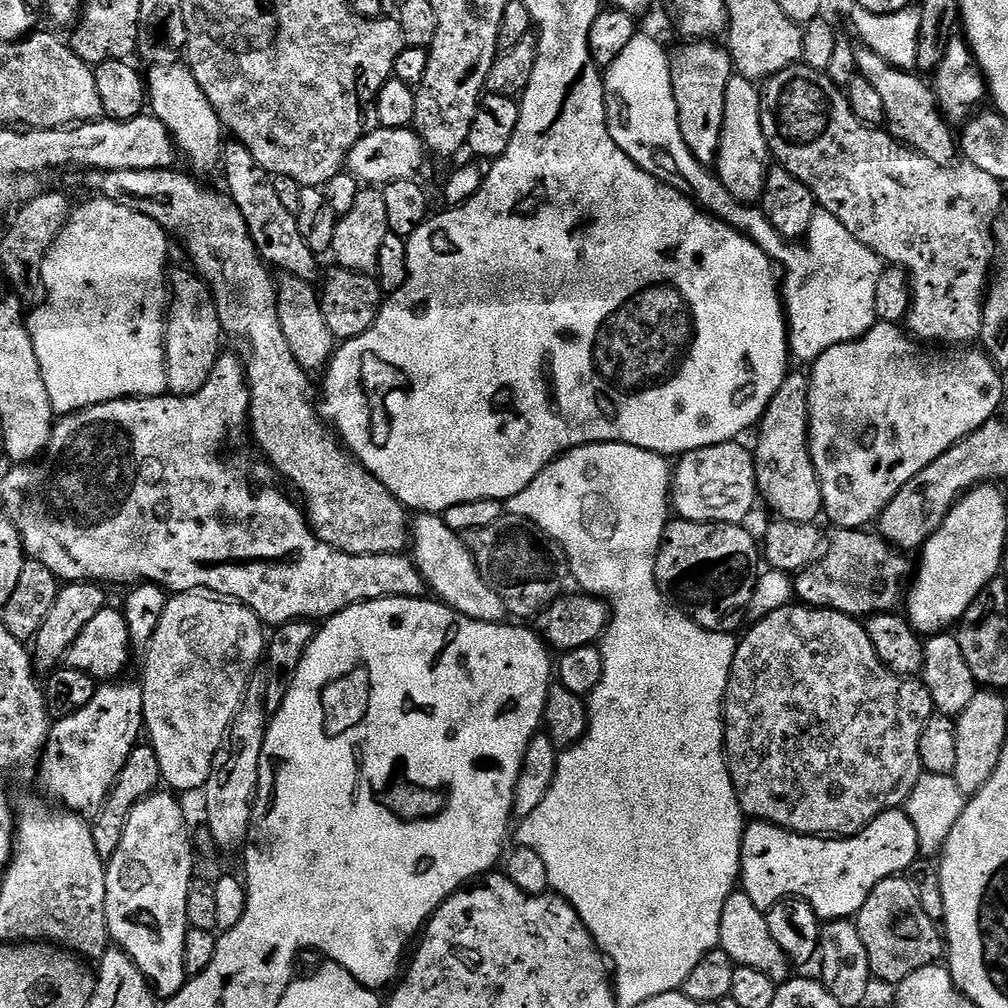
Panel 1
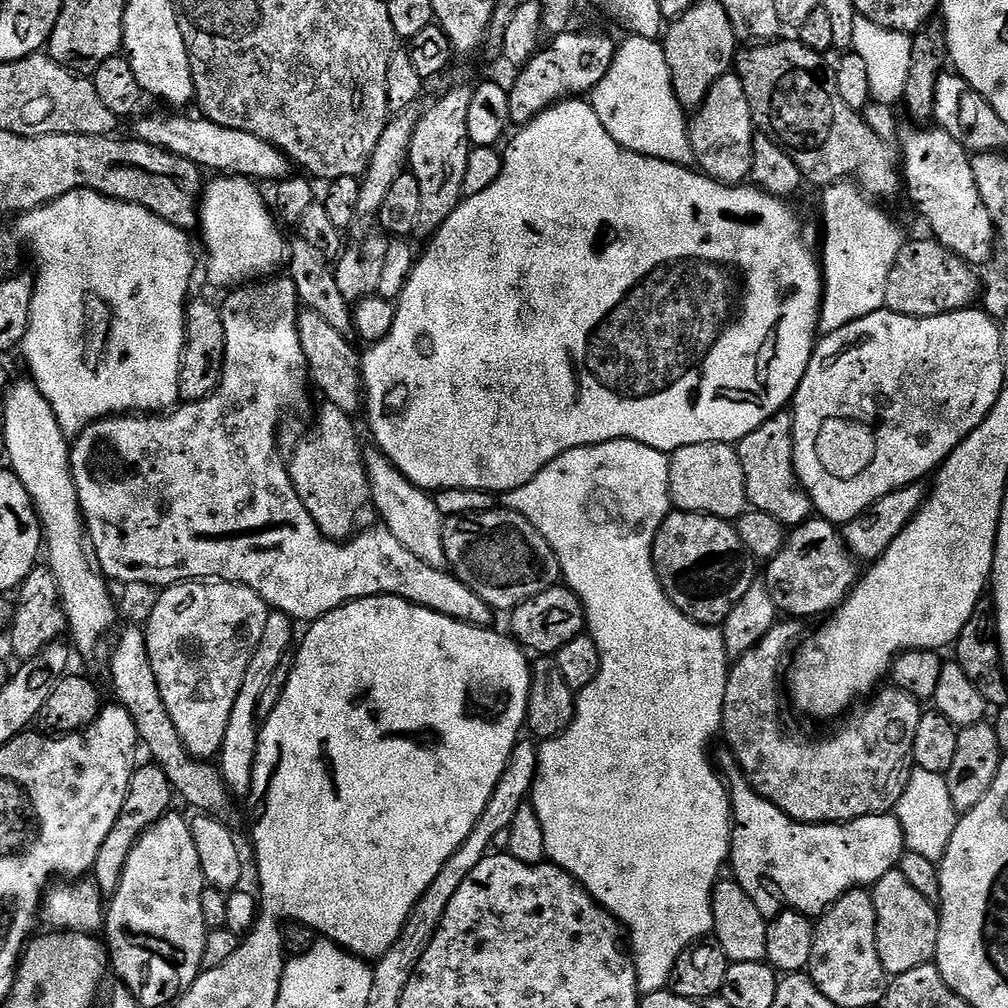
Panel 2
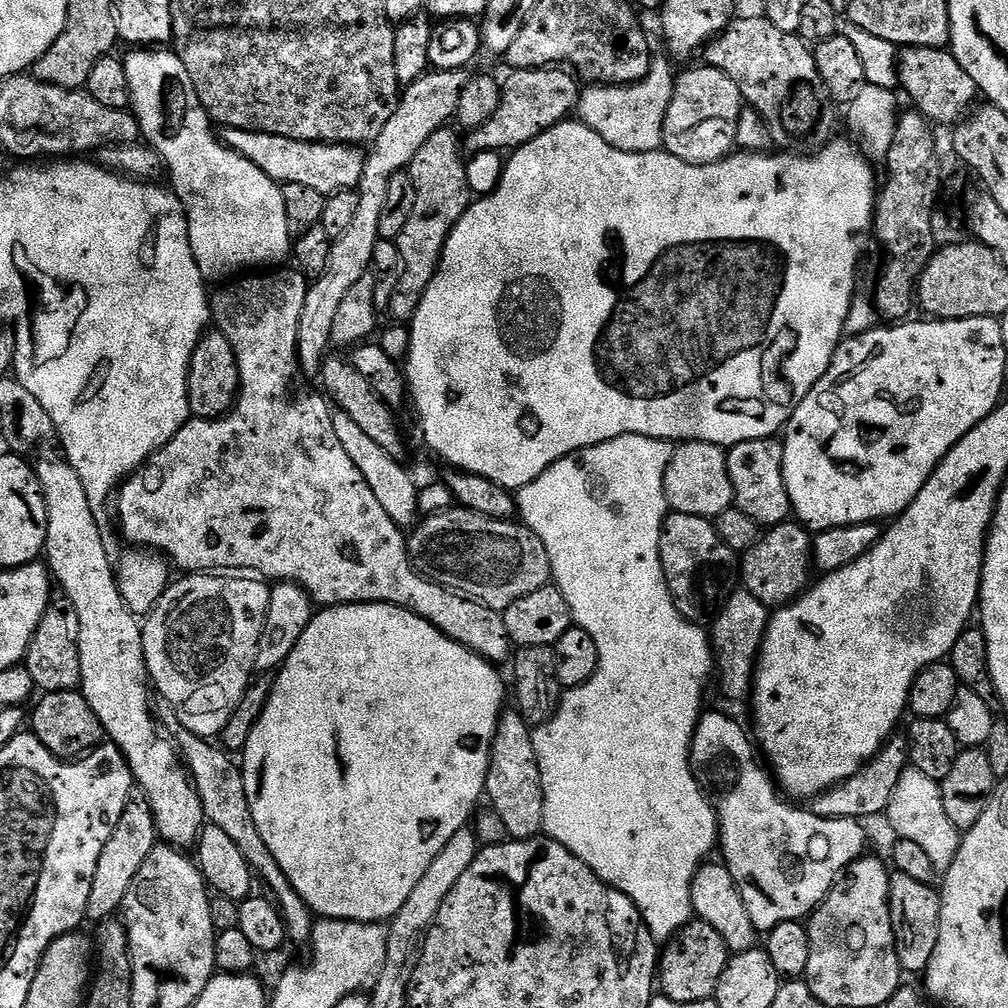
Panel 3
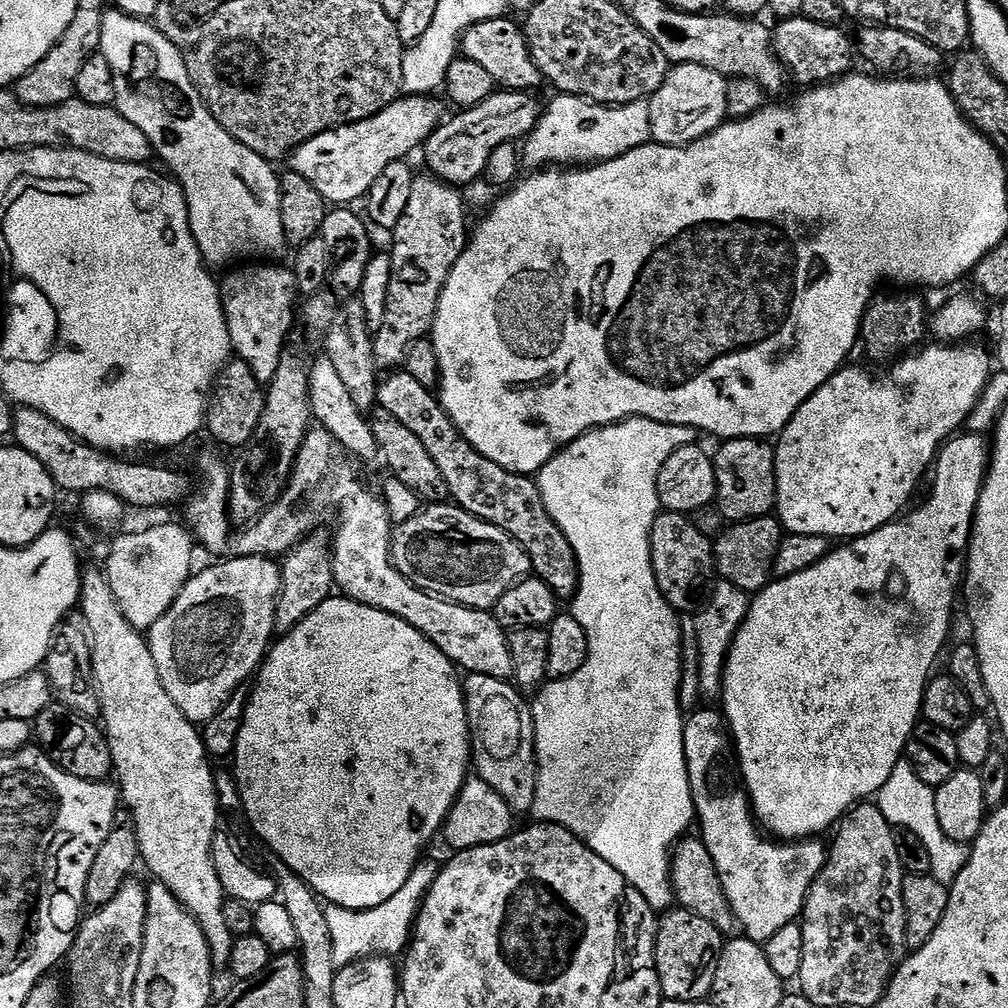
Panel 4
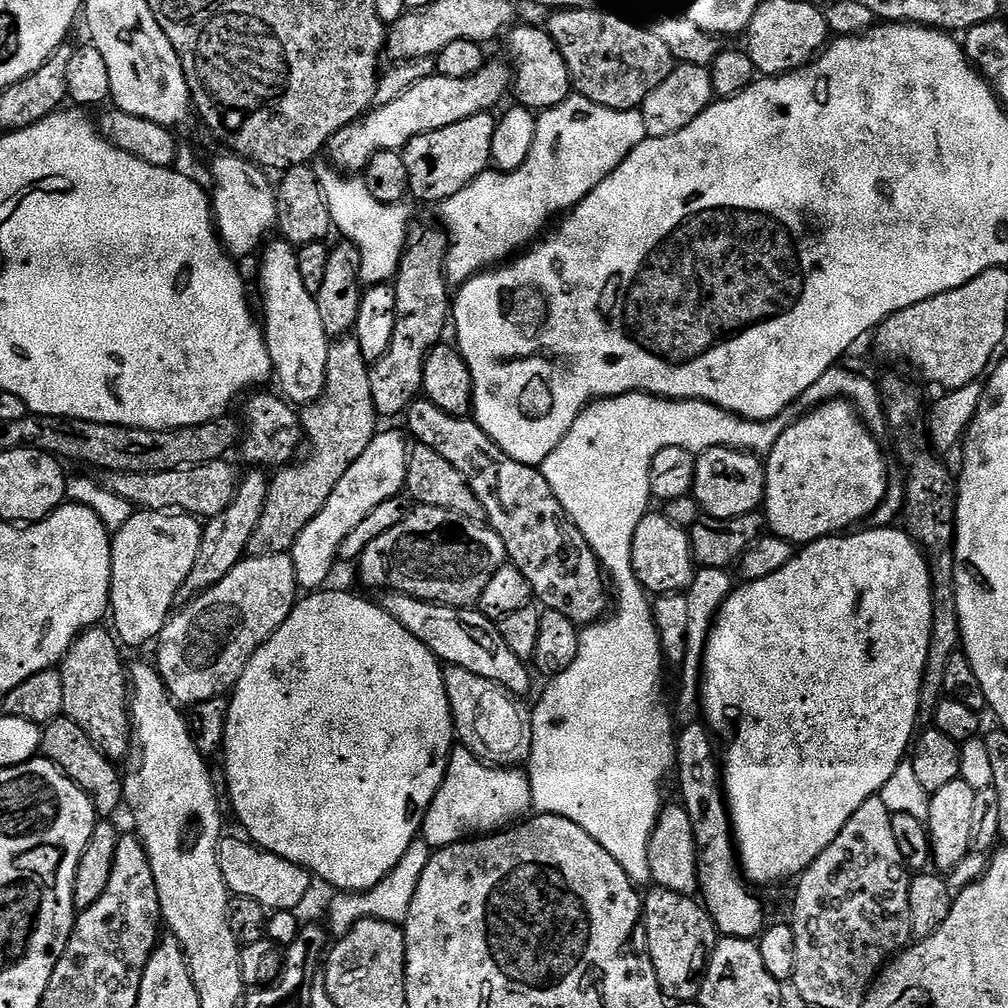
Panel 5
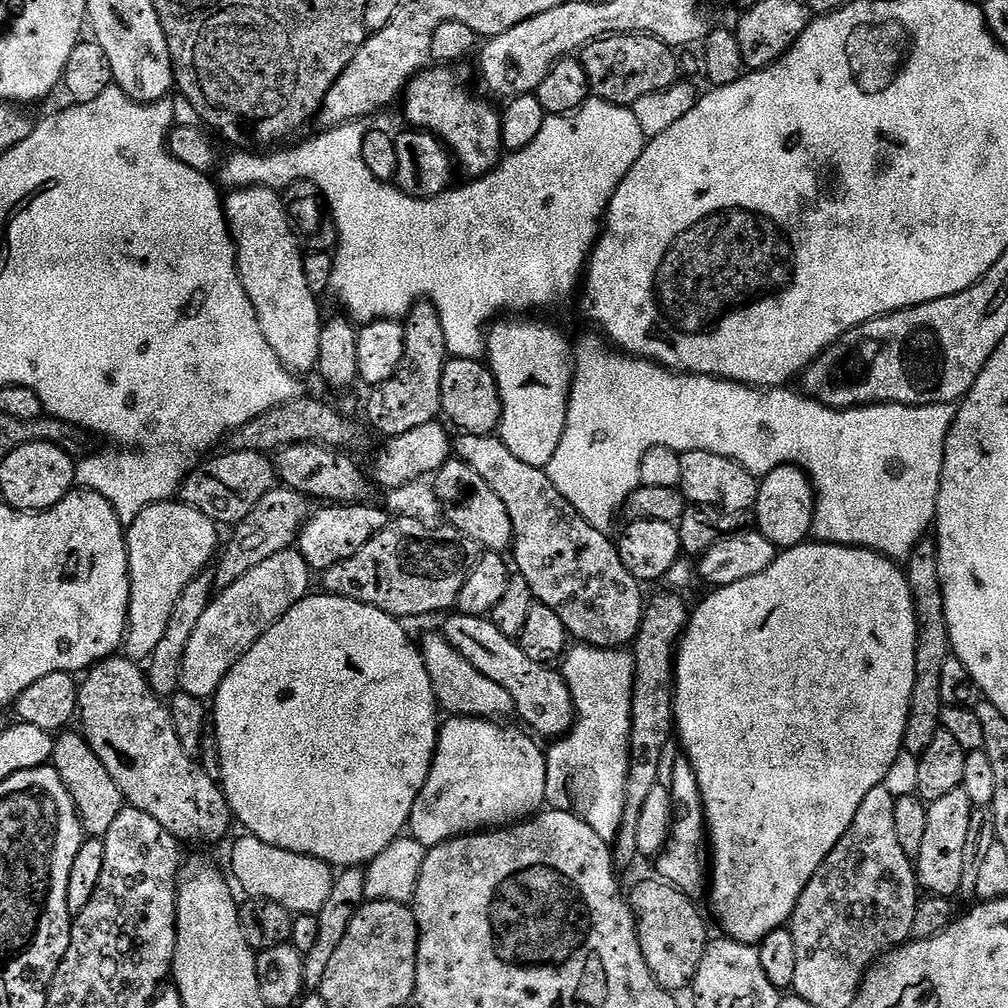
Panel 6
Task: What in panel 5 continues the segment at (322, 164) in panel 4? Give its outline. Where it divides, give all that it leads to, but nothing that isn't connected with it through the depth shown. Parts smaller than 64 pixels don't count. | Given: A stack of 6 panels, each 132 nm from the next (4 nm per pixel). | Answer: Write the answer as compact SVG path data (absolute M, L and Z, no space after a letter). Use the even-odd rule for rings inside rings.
M485 63L484 68L470 78L446 78L435 74L427 76L422 78L422 82L410 86L406 94L394 98L394 102L379 105L356 123L336 133L326 145L327 155L332 155L331 163L337 169L348 174L363 173L374 154L400 152L406 142L418 134L430 134L430 130L454 126L466 118L474 118L474 114L492 112L495 104L504 95L509 95L511 86L512 69L507 63Z

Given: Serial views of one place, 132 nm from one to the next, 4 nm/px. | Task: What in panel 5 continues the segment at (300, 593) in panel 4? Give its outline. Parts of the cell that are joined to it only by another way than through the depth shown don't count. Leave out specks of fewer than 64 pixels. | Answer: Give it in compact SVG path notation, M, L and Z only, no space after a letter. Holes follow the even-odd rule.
M377 431L370 446L366 446L366 451L359 456L358 462L354 462L354 466L342 474L338 486L334 486L334 494L326 498L326 506L322 506L306 530L298 534L290 553L297 589L308 594L323 589L332 567L338 564L340 547L342 542L346 542L347 536L357 529L370 510L375 510L381 502L397 499L405 491L410 444L405 433L401 432Z

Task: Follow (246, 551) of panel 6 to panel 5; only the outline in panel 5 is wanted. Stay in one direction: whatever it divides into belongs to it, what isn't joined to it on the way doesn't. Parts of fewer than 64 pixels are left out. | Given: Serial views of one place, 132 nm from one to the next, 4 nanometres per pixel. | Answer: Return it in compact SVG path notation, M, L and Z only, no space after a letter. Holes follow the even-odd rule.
M349 334L333 339L328 346L326 358L326 382L324 394L314 404L303 405L299 413L300 426L306 437L306 444L312 449L304 461L293 462L277 471L271 477L266 500L266 510L262 510L262 518L258 521L258 530L250 538L248 556L283 556L291 553L294 542L302 530L314 519L314 514L326 506L326 498L334 494L334 486L338 486L342 474L358 462L358 458L366 451L366 446L375 438L378 431L378 417L374 398L370 394L370 362L362 358L362 350L358 347L355 335Z

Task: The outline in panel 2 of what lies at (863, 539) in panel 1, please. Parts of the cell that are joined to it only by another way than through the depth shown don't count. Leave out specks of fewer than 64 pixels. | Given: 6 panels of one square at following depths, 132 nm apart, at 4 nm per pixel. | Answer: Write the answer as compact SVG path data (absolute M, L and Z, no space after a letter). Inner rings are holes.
M809 518L805 524L797 524L787 533L784 549L773 560L767 561L762 579L767 586L770 598L773 599L777 613L788 618L804 618L800 616L827 617L843 604L847 596L856 587L858 579L857 561L852 559L848 547L844 544L841 529L823 518Z

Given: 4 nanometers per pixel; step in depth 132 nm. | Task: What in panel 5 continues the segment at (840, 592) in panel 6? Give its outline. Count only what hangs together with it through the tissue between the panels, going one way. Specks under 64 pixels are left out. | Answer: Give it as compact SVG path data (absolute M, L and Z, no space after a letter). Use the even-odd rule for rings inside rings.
M896 526L871 527L865 532L852 530L847 534L827 536L812 544L805 544L790 562L786 562L786 566L782 566L782 570L770 574L770 578L741 583L741 588L740 585L733 587L720 608L705 646L703 715L708 715L709 725L722 723L724 716L728 720L740 720L736 724L736 737L728 753L722 756L722 775L738 863L743 875L753 885L780 884L805 872L814 858L818 858L818 854L822 854L822 850L826 850L826 846L838 838L842 826L850 822L850 814L854 814L854 810L858 810L866 798L879 794L890 774L894 774L894 770L905 763L910 745L918 732L916 720L920 716L920 687L924 681L924 667L932 641L932 572L928 569L928 559L923 550L908 537L907 532Z

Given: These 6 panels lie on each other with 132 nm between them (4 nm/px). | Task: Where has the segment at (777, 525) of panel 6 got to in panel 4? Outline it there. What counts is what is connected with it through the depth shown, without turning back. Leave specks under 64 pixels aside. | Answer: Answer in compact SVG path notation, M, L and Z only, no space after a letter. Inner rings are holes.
M932 342L932 345L930 344L897 359L887 369L889 372L885 376L878 377L877 380L864 368L851 368L851 366L841 368L809 400L802 402L799 410L792 415L790 422L783 432L779 433L774 444L776 454L776 507L774 512L785 533L822 534L840 542L851 542L857 536L865 536L892 523L909 507L909 505L907 506L908 499L915 494L916 487L919 486L920 479L924 476L924 471L927 468L929 471L933 467L940 449L967 425L968 416L974 410L976 403L980 401L982 390L988 384L994 371L993 353L989 349L987 352L986 349L979 348L976 342Z

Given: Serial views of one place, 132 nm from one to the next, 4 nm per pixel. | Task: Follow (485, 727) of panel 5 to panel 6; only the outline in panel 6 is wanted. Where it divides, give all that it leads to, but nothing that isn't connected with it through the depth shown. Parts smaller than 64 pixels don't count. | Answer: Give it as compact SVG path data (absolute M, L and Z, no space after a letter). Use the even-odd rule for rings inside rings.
M443 631L428 632L424 636L424 641L419 641L420 653L424 655L426 670L430 674L432 689L436 695L437 705L441 709L448 711L449 717L453 716L483 716L485 718L496 718L500 716L512 716L515 713L514 698L498 686L498 682L490 682L486 674L478 674L474 666L450 642L444 637Z

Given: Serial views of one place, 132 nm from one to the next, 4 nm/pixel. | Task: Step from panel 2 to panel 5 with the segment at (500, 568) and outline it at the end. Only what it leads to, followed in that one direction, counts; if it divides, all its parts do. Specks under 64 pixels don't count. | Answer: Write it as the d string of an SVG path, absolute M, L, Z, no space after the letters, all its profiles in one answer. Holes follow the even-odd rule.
M416 506L409 511L402 522L398 522L398 526L394 526L394 530L386 530L386 534L382 534L382 538L374 538L374 542L370 542L370 546L366 546L366 550L360 555L358 567L360 567L360 580L368 588L384 588L383 591L385 593L401 592L419 600L428 600L431 604L444 604L448 608L472 608L479 605L482 598L482 590L486 590L486 586L490 583L490 578L494 578L494 574L498 574L498 570L507 560L506 546L502 542L502 538L498 538L498 534L488 527L487 523L471 516L454 514L450 510Z

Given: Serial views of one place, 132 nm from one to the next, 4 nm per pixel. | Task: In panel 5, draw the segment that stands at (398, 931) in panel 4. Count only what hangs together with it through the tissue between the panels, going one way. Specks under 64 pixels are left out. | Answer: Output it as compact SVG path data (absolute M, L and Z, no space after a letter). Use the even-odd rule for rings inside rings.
M418 838L402 854L402 862L378 882L368 892L340 892L328 904L327 927L333 937L339 938L350 931L355 924L363 920L385 920L391 924L403 925L404 920L410 914L410 902L414 902L414 894L418 891L418 881L422 879L422 873L426 870L426 862L430 862L434 849L423 838Z

